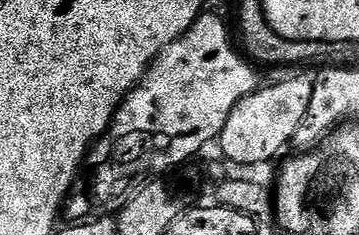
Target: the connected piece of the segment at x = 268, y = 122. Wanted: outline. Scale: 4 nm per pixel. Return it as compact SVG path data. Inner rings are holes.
M311 76L288 77L277 85L258 87L243 97L234 111L230 111L230 119L226 119L226 127L218 138L224 161L233 166L264 165L274 160L287 145L291 146L310 107L312 82Z

